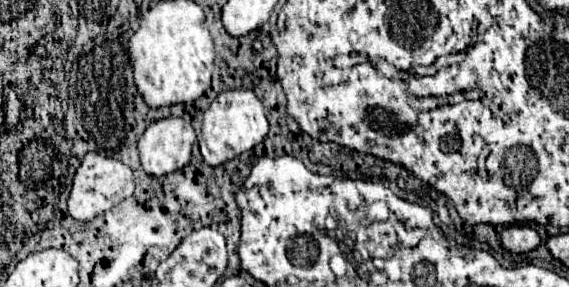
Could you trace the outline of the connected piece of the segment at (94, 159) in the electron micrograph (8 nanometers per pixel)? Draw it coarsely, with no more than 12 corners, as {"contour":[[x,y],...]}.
{"contour":[[89,152],[75,174],[69,214],[79,222],[133,194],[129,166]]}

